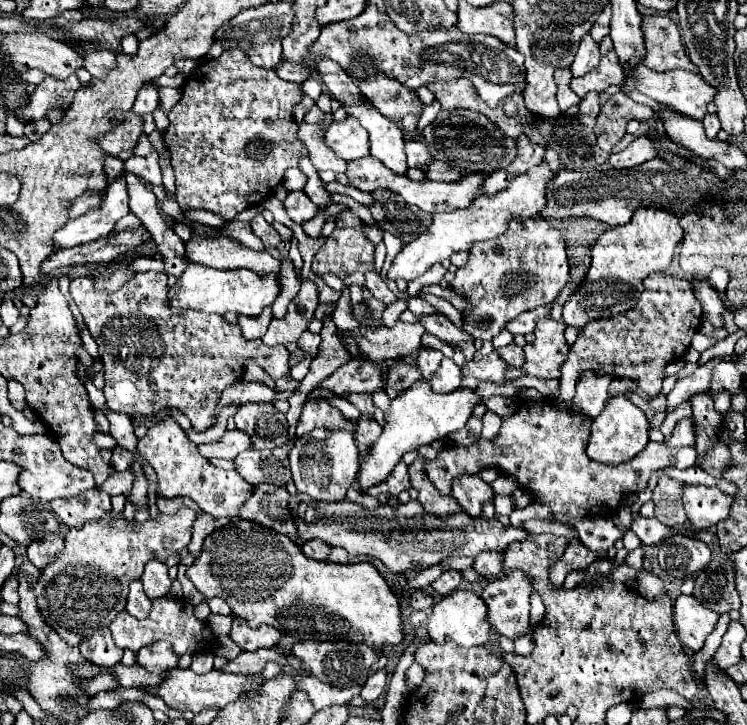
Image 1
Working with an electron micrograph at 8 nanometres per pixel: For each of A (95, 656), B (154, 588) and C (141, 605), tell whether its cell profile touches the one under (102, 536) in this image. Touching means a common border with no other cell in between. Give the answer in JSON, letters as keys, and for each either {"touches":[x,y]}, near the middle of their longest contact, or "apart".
{"A":{"touches":[92,634]},"B":{"touches":[147,562]},"C":{"touches":[128,591]}}

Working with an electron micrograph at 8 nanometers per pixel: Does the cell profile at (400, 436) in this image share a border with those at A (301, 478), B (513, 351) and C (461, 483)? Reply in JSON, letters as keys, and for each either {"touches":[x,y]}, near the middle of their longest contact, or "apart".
{"A":{"touches":[358,469]},"B":"apart","C":"apart"}

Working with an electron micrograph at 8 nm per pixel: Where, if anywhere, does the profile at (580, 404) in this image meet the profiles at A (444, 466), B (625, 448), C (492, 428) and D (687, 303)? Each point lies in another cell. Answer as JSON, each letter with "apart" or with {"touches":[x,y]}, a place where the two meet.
{"A":{"touches":[581,412]},"B":{"touches":[602,409]},"C":"apart","D":{"touches":[583,372]}}

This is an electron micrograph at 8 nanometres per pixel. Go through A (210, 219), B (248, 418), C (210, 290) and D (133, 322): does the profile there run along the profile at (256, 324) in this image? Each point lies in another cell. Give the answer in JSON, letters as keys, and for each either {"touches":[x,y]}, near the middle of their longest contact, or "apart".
{"A":"apart","B":"apart","C":{"touches":[254,315]},"D":{"touches":[244,335]}}

